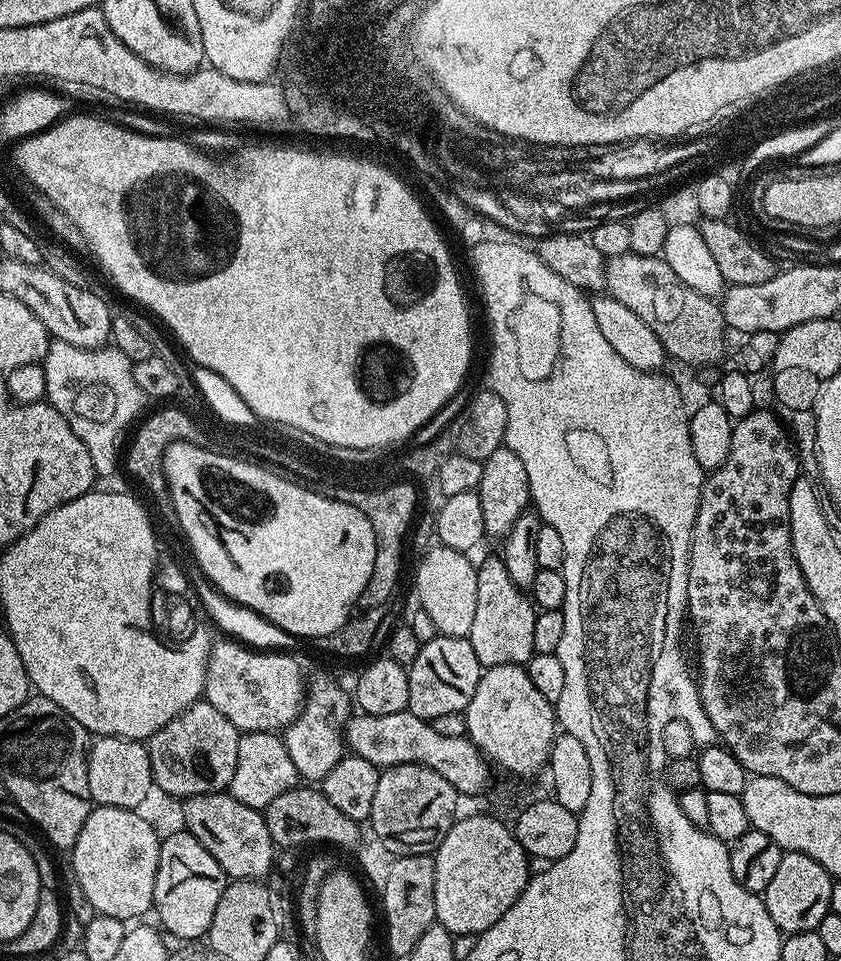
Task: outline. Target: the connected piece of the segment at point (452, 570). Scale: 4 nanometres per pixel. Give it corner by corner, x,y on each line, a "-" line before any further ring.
443,546
435,547
421,558
416,568
419,611
430,614
439,635
467,637
470,626
474,626
474,605
478,599
477,565
471,564
463,552

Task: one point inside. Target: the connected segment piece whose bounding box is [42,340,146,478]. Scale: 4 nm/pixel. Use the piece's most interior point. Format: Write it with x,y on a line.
94,389

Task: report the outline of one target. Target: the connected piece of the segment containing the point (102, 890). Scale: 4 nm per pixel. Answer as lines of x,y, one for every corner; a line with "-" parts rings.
93,807
92,813
86,818
86,826
82,826
82,834
78,834
78,842
70,849
72,872
80,883
81,894
93,908
93,913
132,922
135,916
140,916
147,908
149,911
153,907
154,878
158,874
161,839
150,823
140,818
133,809

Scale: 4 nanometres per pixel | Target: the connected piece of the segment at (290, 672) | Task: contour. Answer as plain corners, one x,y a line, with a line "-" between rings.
232,638
213,639
212,647
208,649
208,665
204,679
203,699
214,710
219,710
234,722
234,726
245,732
275,732
293,724
296,715
300,713
300,705
306,695
306,680
300,677
300,668
292,654
281,654
279,651
253,650

